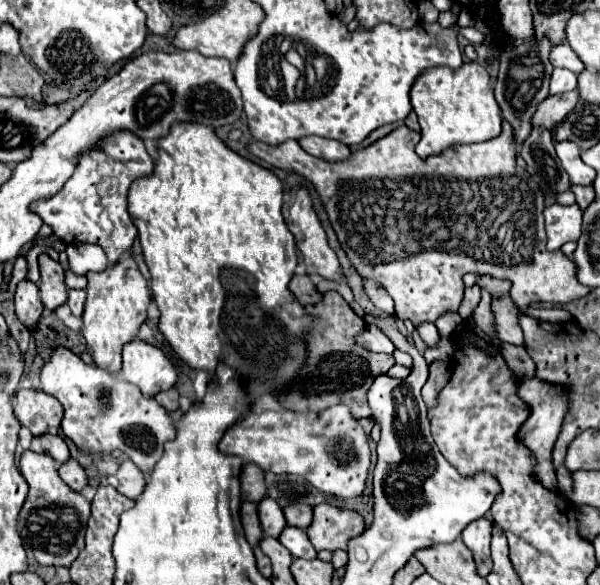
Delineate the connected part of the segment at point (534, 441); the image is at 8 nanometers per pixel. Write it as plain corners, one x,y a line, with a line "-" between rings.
527,378
520,381
518,385
518,396
528,404
530,418
522,424
518,438
522,438
522,442
534,452
536,460
538,460
538,470
534,470
536,478
546,486
546,488
556,488
556,472
552,466
552,448
554,442
560,434
560,426
562,426
562,418
566,416
566,406
568,406
568,398
566,392
562,390
562,386
550,385
536,378

